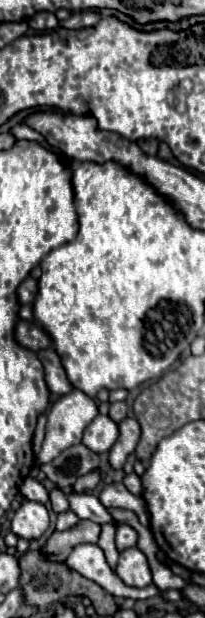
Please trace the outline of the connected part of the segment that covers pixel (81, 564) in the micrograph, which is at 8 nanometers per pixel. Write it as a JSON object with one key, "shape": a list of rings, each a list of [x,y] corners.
{"shape":[[[87,544],[75,546],[75,550],[71,552],[71,556],[65,560],[65,564],[71,570],[79,572],[81,576],[97,582],[101,588],[105,588],[109,594],[113,594],[117,598],[141,600],[141,598],[151,598],[155,594],[161,594],[155,586],[147,586],[143,590],[125,586],[121,582],[121,578],[115,576],[115,572],[105,562],[105,554],[103,554],[103,550],[99,546],[87,546]]]}

